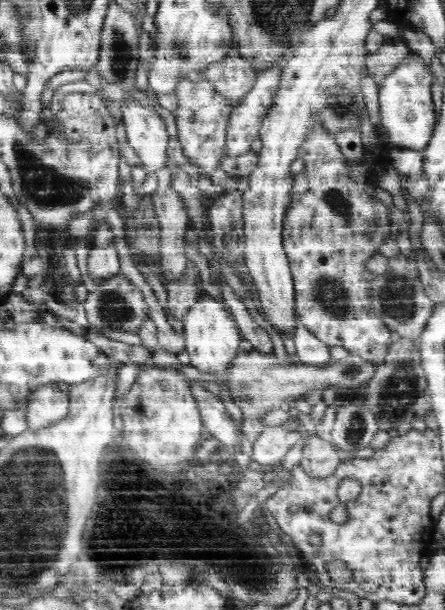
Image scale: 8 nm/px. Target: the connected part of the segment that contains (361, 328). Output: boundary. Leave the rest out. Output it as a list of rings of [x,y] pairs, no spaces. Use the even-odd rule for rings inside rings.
[[[314,123],[309,127],[308,137],[301,142],[298,157],[304,160],[305,173],[293,175],[293,189],[289,194],[288,209],[285,210],[282,241],[290,262],[295,309],[300,323],[327,346],[344,347],[349,353],[378,367],[383,363],[393,341],[390,338],[391,331],[372,311],[369,295],[374,275],[366,271],[366,261],[377,253],[384,237],[388,237],[390,206],[372,197],[364,185],[353,184],[349,180],[346,172],[348,159],[341,152],[335,134],[330,133],[326,126]]]

